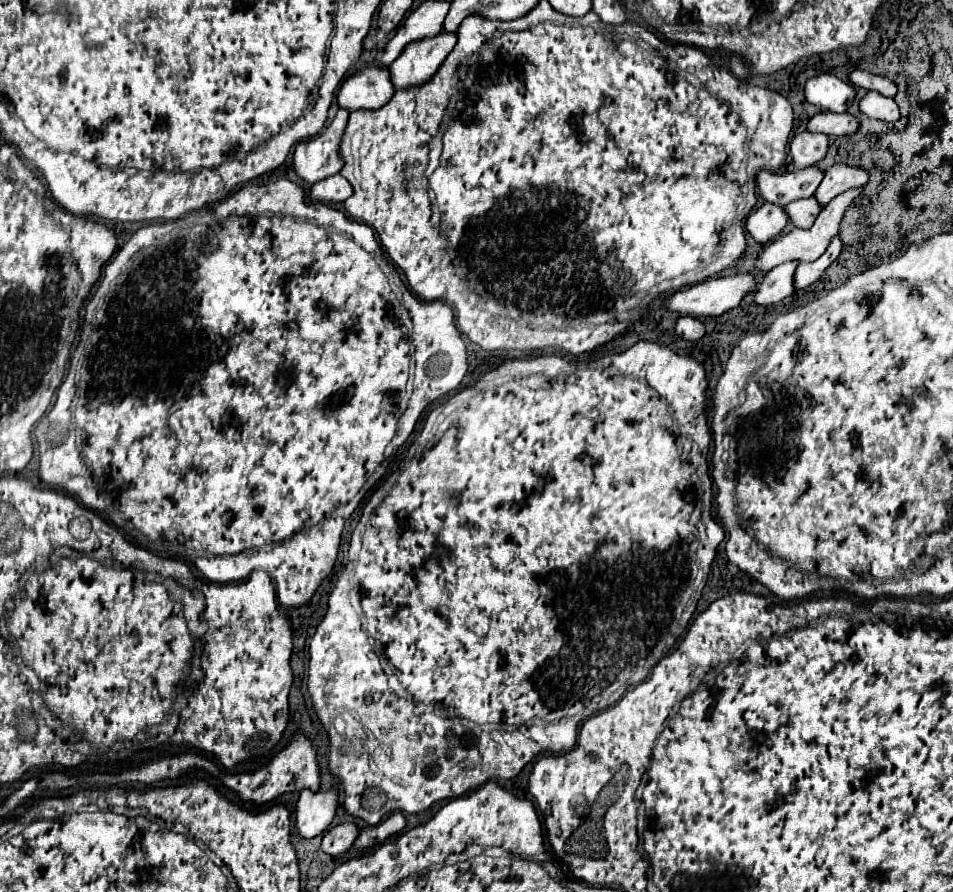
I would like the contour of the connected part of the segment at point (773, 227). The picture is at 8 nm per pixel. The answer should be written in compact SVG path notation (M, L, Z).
M765 202L761 208L751 212L751 216L747 218L747 232L757 242L767 244L769 240L773 240L775 236L783 232L787 222L789 222L789 214L785 214L783 208Z

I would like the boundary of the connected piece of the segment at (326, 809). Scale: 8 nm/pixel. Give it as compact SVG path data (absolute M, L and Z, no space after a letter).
M309 788L301 790L297 802L297 832L303 838L319 836L335 818L339 792L335 788L311 792Z

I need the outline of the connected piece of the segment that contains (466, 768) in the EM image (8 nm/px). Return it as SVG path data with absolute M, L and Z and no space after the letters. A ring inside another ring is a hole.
M641 340L621 354L606 354L589 364L561 356L508 360L487 373L477 384L460 390L432 410L420 436L413 443L413 460L402 463L396 470L399 472L385 478L365 504L348 550L347 564L353 564L351 596L329 596L329 610L311 640L309 694L315 712L331 738L329 768L343 780L345 808L349 814L375 826L391 812L399 810L405 814L417 814L439 800L465 796L493 778L515 778L539 752L573 748L577 728L585 718L615 704L631 686L645 680L657 662L667 656L685 632L685 626L679 626L679 622L683 622L687 606L693 608L693 601L697 601L693 598L699 599L695 597L695 580L698 577L705 583L719 542L725 537L724 529L709 514L713 492L705 460L711 442L705 414L709 404L705 390L705 370L699 362L689 356L679 356L665 346ZM433 414L445 414L445 418L433 418ZM371 639L375 644L381 644L382 656L392 667L393 674L399 676L402 687L409 690L417 702L429 704L445 716L463 716L481 726L509 724L513 728L520 727L512 732L485 732L479 726L463 726L457 720L459 718L419 714L411 700L399 698L391 690L389 677L383 672L381 657L373 650ZM527 726L537 730L537 738L531 738ZM484 758L491 758L491 764L486 765ZM371 794L381 796L385 802L363 804Z

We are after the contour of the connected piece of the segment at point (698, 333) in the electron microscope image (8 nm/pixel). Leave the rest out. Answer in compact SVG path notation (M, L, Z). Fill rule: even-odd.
M681 316L677 320L677 326L675 326L675 332L679 338L683 340L689 340L689 342L697 342L703 334L705 334L705 326L693 318L693 316Z

